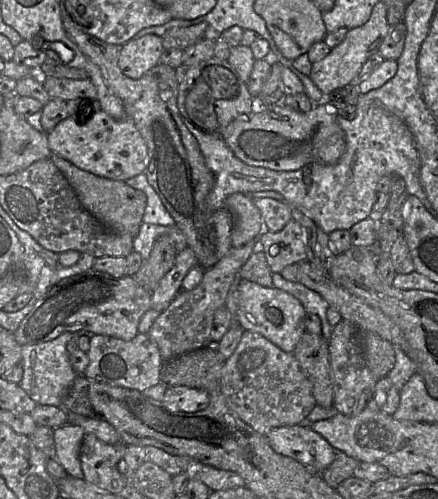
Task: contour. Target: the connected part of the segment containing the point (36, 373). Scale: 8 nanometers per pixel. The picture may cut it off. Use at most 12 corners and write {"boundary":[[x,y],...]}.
{"boundary":[[65,332],[21,346],[18,385],[37,405],[61,407],[78,376]]}

